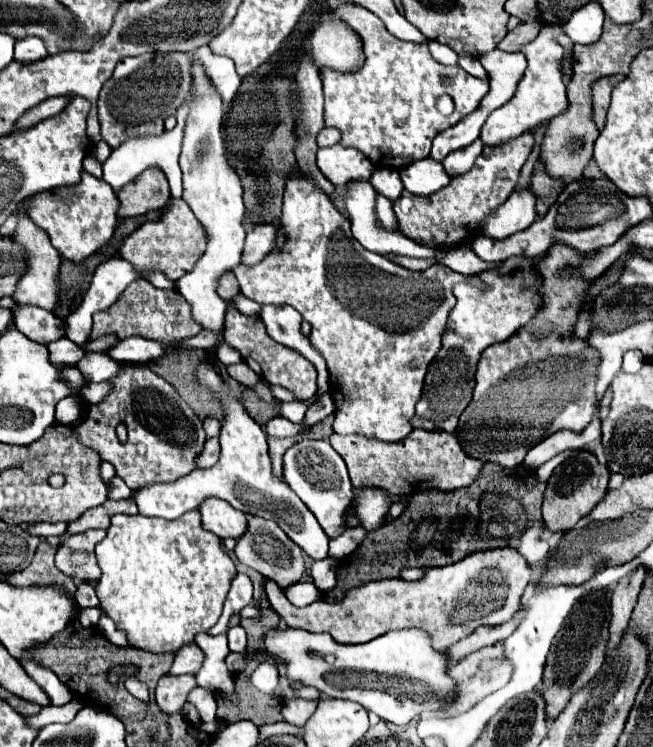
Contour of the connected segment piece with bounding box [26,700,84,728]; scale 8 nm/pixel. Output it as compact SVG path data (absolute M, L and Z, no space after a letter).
M80 700L68 702L68 704L64 704L64 706L46 706L46 708L40 710L40 714L30 716L30 718L26 718L26 720L28 720L30 726L36 726L36 728L42 728L42 726L52 724L52 722L62 722L62 724L66 724L66 722L72 722L74 716L76 716L82 708L84 708L84 704L82 704Z

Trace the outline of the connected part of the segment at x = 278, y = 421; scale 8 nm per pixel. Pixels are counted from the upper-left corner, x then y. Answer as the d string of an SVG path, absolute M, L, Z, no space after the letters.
M278 416L278 418L270 418L270 420L266 422L266 432L268 432L270 436L284 438L284 436L294 436L294 434L298 434L300 430L296 428L296 424L292 424L292 422L288 422L286 418Z

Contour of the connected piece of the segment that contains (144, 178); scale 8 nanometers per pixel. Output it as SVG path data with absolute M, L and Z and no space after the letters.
M146 170L140 178L136 178L136 182L130 182L118 192L118 200L118 220L160 210L170 200L168 180L160 174L160 170Z

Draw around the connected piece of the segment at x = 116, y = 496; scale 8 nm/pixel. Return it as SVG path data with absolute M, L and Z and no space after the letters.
M114 476L108 484L108 498L110 500L126 500L126 498L130 498L130 494L132 494L132 490L124 484L124 480L122 478L118 478L118 476Z

